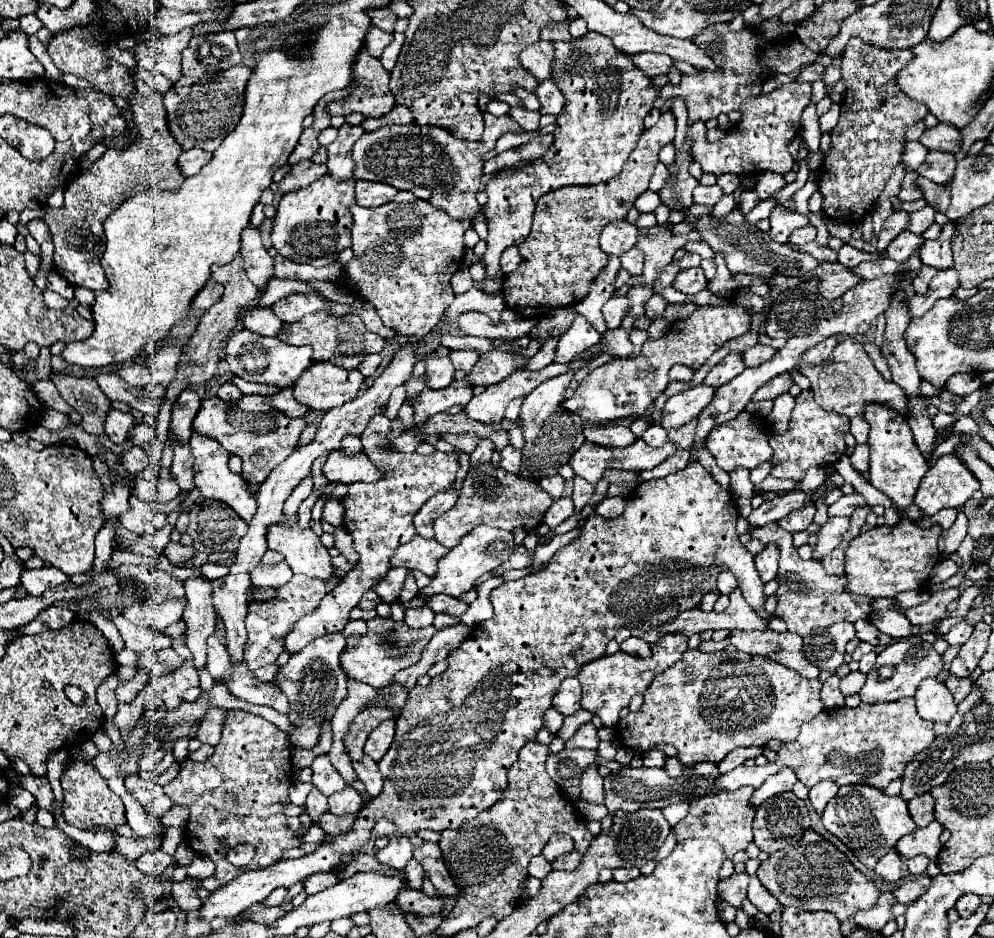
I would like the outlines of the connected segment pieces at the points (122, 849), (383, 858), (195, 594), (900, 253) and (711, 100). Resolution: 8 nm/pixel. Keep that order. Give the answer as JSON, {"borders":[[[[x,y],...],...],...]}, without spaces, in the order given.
{"borders":[[[[163,828],[157,836],[137,840],[123,837],[115,832],[117,844],[117,850],[115,851],[131,860],[136,860],[147,851],[153,852],[159,849],[165,832],[166,828]]],[[[404,835],[390,837],[390,843],[376,853],[376,859],[382,865],[388,865],[392,869],[404,869],[406,863],[412,859],[410,837],[404,837]]],[[[192,567],[192,569],[198,569],[198,573],[194,573],[192,577],[188,577],[188,579],[184,581],[188,607],[186,607],[186,611],[184,611],[182,621],[186,623],[186,647],[188,647],[188,649],[192,651],[192,655],[194,655],[196,669],[202,671],[204,665],[206,665],[206,637],[212,635],[214,629],[216,629],[216,611],[214,611],[214,605],[212,605],[212,587],[210,587],[206,575],[200,571],[200,567]]],[[[904,231],[904,233],[900,233],[900,235],[888,245],[886,253],[888,253],[890,259],[894,259],[894,261],[898,261],[898,263],[904,263],[904,261],[910,259],[910,255],[912,255],[914,251],[920,249],[922,243],[924,243],[922,235],[914,235],[914,233],[910,233],[910,231]]],[[[728,23],[710,25],[704,31],[700,31],[696,37],[692,37],[692,41],[712,57],[712,61],[720,67],[720,73],[698,71],[698,75],[682,75],[678,87],[666,85],[660,89],[660,97],[664,99],[672,97],[684,99],[688,109],[688,125],[692,125],[694,121],[710,121],[716,119],[720,113],[730,113],[734,109],[740,109],[744,99],[758,95],[762,91],[762,85],[768,77],[776,73],[792,73],[802,65],[814,63],[818,57],[812,49],[802,45],[798,37],[766,39],[760,29],[744,27],[742,31],[730,31]]]]}

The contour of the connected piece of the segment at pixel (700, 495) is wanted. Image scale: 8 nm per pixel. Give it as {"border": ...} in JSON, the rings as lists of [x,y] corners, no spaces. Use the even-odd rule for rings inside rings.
{"border":[[[698,461],[664,479],[652,479],[636,487],[626,497],[626,509],[620,517],[604,519],[592,513],[580,535],[572,543],[560,547],[542,571],[494,589],[490,595],[490,601],[496,607],[494,617],[480,623],[472,635],[448,655],[448,669],[442,675],[434,677],[428,687],[416,685],[410,689],[404,713],[396,719],[394,741],[378,761],[384,777],[384,791],[358,811],[360,821],[356,821],[356,829],[344,833],[344,837],[334,837],[332,843],[324,843],[312,855],[284,859],[268,869],[244,871],[202,903],[200,919],[232,919],[250,905],[264,901],[276,887],[290,887],[318,871],[332,871],[340,857],[352,855],[368,843],[370,831],[378,819],[388,819],[402,833],[412,835],[418,829],[458,829],[464,821],[490,809],[506,789],[508,769],[516,761],[518,751],[528,741],[536,739],[542,717],[552,707],[552,697],[560,683],[566,677],[576,677],[588,661],[600,659],[606,653],[606,645],[620,629],[648,631],[648,627],[670,623],[682,611],[696,609],[702,597],[716,589],[716,579],[712,579],[716,577],[716,567],[728,567],[734,573],[746,603],[752,609],[764,609],[764,583],[756,573],[754,555],[738,539],[736,517],[738,511],[730,491],[714,481]]]}

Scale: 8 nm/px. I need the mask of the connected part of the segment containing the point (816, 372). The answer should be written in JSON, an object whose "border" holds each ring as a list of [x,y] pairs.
{"border":[[[852,337],[842,339],[828,357],[828,361],[820,365],[802,363],[798,365],[798,371],[810,379],[816,403],[826,411],[836,411],[846,417],[862,417],[868,403],[884,403],[900,415],[906,415],[908,411],[908,399],[904,397],[904,391],[896,383],[884,381],[884,377],[876,371],[870,355],[864,351],[862,343]]]}

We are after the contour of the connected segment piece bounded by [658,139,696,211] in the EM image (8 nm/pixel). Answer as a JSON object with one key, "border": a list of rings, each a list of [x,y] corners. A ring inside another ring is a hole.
{"border":[[[684,141],[684,145],[680,149],[676,149],[676,161],[672,165],[668,165],[670,177],[666,179],[666,183],[662,185],[662,189],[658,191],[660,201],[664,205],[668,205],[668,209],[684,209],[688,211],[694,201],[692,201],[692,189],[696,187],[696,183],[692,185],[690,179],[694,179],[690,175],[690,165],[692,165],[694,157],[692,157],[692,141]]]}

